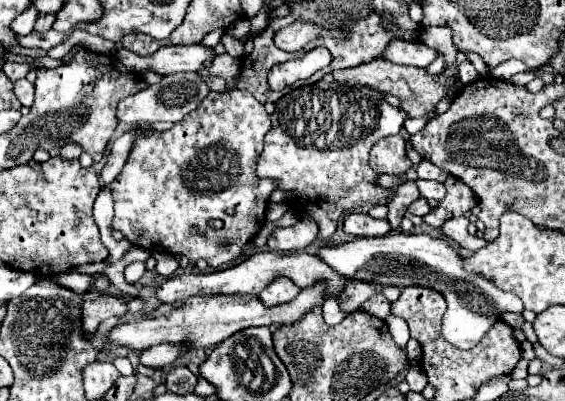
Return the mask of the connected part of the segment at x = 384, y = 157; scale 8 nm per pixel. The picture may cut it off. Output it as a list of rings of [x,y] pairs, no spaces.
[[[389,136],[379,140],[371,150],[371,166],[379,174],[405,174],[413,164],[407,156],[403,136]]]

